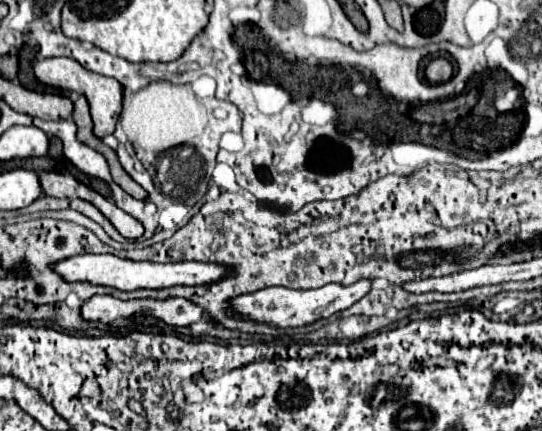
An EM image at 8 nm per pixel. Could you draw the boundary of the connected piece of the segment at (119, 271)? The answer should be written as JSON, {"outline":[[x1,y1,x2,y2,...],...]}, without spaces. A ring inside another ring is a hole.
{"outline":[[75,255,61,261,51,263,51,269,67,283,91,283,91,285,103,285,113,287,119,291,135,291,135,289,149,289,149,287,169,287,177,283,193,285,209,281,217,275,221,275,221,269,215,265,205,263,171,263,171,265,159,265,149,261,129,261,119,259,115,255]]}

